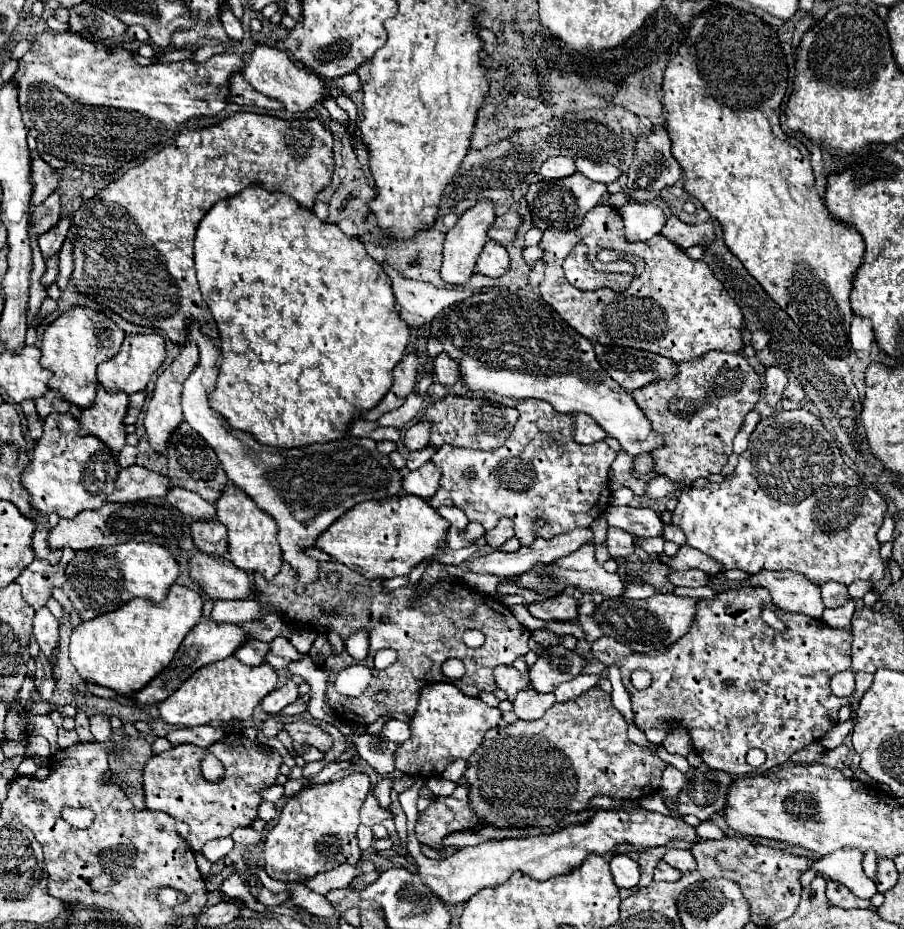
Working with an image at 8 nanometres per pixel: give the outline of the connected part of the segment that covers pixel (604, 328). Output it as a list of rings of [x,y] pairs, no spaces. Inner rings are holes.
[[[595,206],[575,230],[545,230],[541,238],[545,256],[531,268],[529,286],[539,290],[543,300],[549,302],[549,306],[553,306],[557,314],[561,314],[561,318],[565,318],[565,322],[569,322],[569,326],[573,326],[589,342],[649,350],[673,362],[699,358],[711,350],[739,352],[743,348],[743,314],[703,260],[689,258],[677,244],[663,236],[653,236],[653,240],[631,244],[623,234],[623,220],[613,206]],[[577,242],[587,244],[589,258],[597,270],[635,274],[635,266],[629,260],[609,264],[599,262],[597,252],[603,248],[635,254],[645,262],[645,268],[621,294],[609,288],[595,292],[575,290],[575,286],[563,276],[561,264]]]

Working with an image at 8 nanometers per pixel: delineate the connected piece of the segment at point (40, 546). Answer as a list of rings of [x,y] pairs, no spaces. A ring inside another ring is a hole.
[[[37,528],[35,536],[33,536],[33,550],[35,550],[37,558],[43,558],[43,560],[51,558],[53,550],[47,544],[47,528]]]

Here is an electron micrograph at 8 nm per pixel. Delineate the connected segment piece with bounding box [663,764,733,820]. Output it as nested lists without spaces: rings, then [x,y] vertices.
[[[707,764],[691,768],[687,782],[679,790],[677,800],[665,798],[665,806],[679,816],[693,814],[699,820],[707,820],[711,814],[717,814],[725,806],[725,792],[733,780],[729,774],[711,770]]]

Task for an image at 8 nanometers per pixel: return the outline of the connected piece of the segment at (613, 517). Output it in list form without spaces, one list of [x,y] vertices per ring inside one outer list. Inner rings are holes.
[[[608,506],[604,516],[609,526],[617,526],[635,538],[653,538],[663,534],[663,522],[651,508]]]

